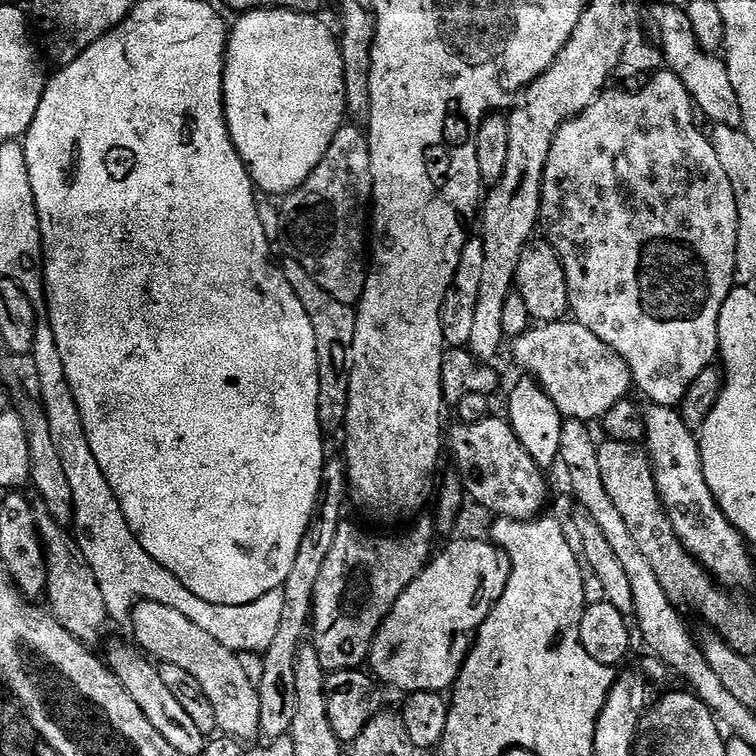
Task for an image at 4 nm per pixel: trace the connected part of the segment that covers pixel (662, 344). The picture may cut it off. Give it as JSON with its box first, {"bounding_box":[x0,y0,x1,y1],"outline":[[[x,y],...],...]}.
{"bounding_box":[539,70,738,408],"outline":[[[661,70],[651,77],[649,86],[642,93],[635,95],[626,94],[621,90],[605,91],[597,100],[584,109],[572,120],[567,120],[565,124],[558,130],[558,134],[554,138],[554,142],[550,146],[550,158],[546,158],[546,170],[544,171],[544,181],[542,182],[542,198],[540,199],[540,222],[539,227],[542,229],[543,239],[552,245],[552,249],[558,254],[558,258],[564,267],[566,274],[566,286],[568,287],[568,307],[571,315],[574,317],[575,323],[586,326],[586,330],[590,330],[590,334],[598,334],[598,338],[602,338],[602,342],[606,342],[606,346],[610,346],[610,350],[614,350],[626,362],[626,366],[632,371],[632,383],[645,396],[645,401],[660,404],[664,408],[676,408],[686,394],[686,390],[690,390],[690,382],[694,382],[694,378],[698,378],[698,374],[702,374],[702,370],[713,367],[714,361],[717,359],[720,351],[720,339],[718,338],[718,318],[720,311],[726,301],[729,300],[734,291],[734,262],[736,261],[736,243],[738,242],[738,202],[734,198],[734,186],[730,186],[730,178],[726,178],[726,170],[722,170],[722,162],[718,162],[718,154],[714,154],[714,146],[711,139],[707,135],[700,133],[700,128],[696,125],[698,121],[698,112],[694,107],[690,94],[686,90],[686,86],[682,86],[682,82],[673,72]]]}

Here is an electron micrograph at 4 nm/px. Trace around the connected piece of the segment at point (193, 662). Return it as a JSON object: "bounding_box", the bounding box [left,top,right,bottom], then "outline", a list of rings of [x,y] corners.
{"bounding_box":[131,600,260,742],"outline":[[[137,600],[132,608],[131,624],[131,639],[141,652],[160,664],[186,670],[186,674],[190,674],[197,680],[198,686],[202,686],[202,694],[206,694],[210,706],[214,706],[216,726],[223,735],[232,736],[241,742],[249,742],[260,736],[260,689],[254,682],[250,682],[250,678],[246,678],[237,653],[222,646],[218,638],[210,638],[202,626],[194,626],[190,618],[172,606],[162,606],[162,602]]]}

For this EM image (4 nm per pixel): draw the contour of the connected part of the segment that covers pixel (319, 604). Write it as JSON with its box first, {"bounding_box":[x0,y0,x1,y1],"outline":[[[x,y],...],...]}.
{"bounding_box":[310,516,438,673],"outline":[[[423,516],[401,536],[375,536],[348,522],[338,526],[334,546],[322,566],[318,586],[314,586],[310,621],[310,640],[325,673],[360,668],[367,661],[376,631],[390,614],[394,602],[398,602],[402,590],[422,574],[432,559],[432,543],[438,539],[438,533],[433,517]]]}

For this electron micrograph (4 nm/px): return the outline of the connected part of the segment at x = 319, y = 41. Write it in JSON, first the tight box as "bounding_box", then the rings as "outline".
{"bounding_box":[224,8,346,198],"outline":[[[256,8],[253,12],[243,13],[235,25],[231,25],[228,34],[228,51],[224,53],[224,117],[230,130],[230,138],[242,158],[242,162],[248,167],[248,173],[252,176],[252,183],[261,193],[269,192],[272,196],[283,198],[289,192],[302,186],[306,178],[322,162],[330,142],[334,142],[334,134],[345,123],[346,113],[346,82],[344,81],[344,67],[342,66],[342,54],[337,33],[331,32],[320,21],[319,15],[310,12],[295,12],[289,8]]]}

